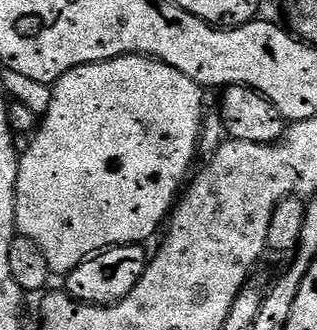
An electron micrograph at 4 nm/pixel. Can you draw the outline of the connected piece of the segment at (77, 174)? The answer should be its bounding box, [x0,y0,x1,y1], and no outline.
[16,54,206,276]

